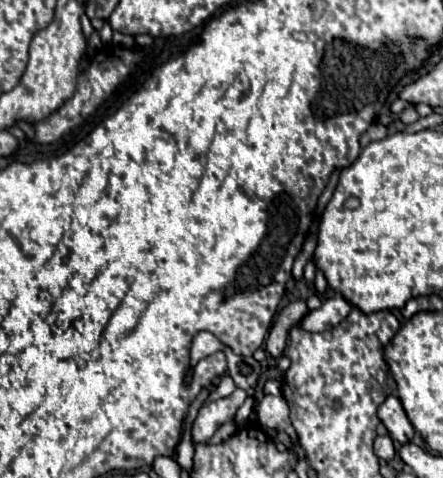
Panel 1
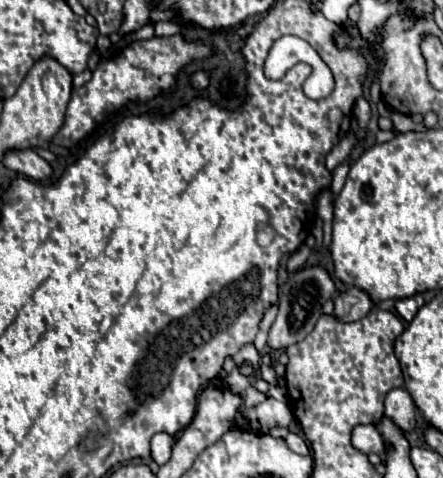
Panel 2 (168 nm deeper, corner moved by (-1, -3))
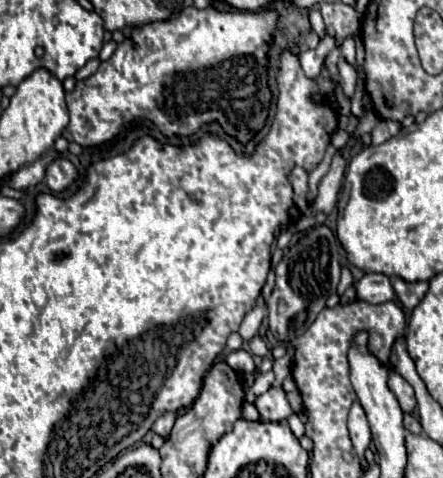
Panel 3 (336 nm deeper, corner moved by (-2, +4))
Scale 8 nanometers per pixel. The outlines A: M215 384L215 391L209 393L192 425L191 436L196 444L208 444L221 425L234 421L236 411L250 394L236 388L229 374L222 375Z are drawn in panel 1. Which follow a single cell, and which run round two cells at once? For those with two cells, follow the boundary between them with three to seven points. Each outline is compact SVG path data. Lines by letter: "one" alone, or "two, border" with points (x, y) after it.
A: two, border (236, 388), (229, 396), (207, 401)

